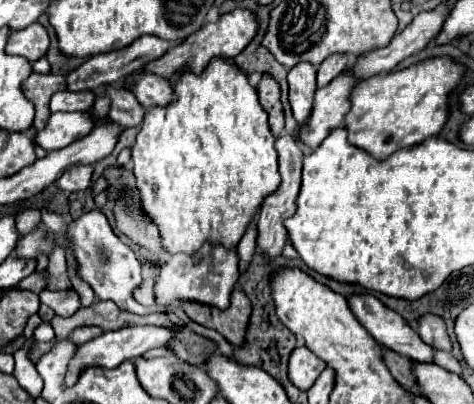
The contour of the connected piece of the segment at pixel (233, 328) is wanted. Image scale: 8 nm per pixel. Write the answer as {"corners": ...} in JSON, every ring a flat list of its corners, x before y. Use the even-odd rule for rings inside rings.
{"corners":[[240,289,232,291,232,301,226,311,220,311,216,307,208,307,208,305,190,303,190,301,182,303,182,309,194,323,218,331,230,345,234,345,234,347,244,345,246,325,250,321,252,303,246,299,246,295]]}

